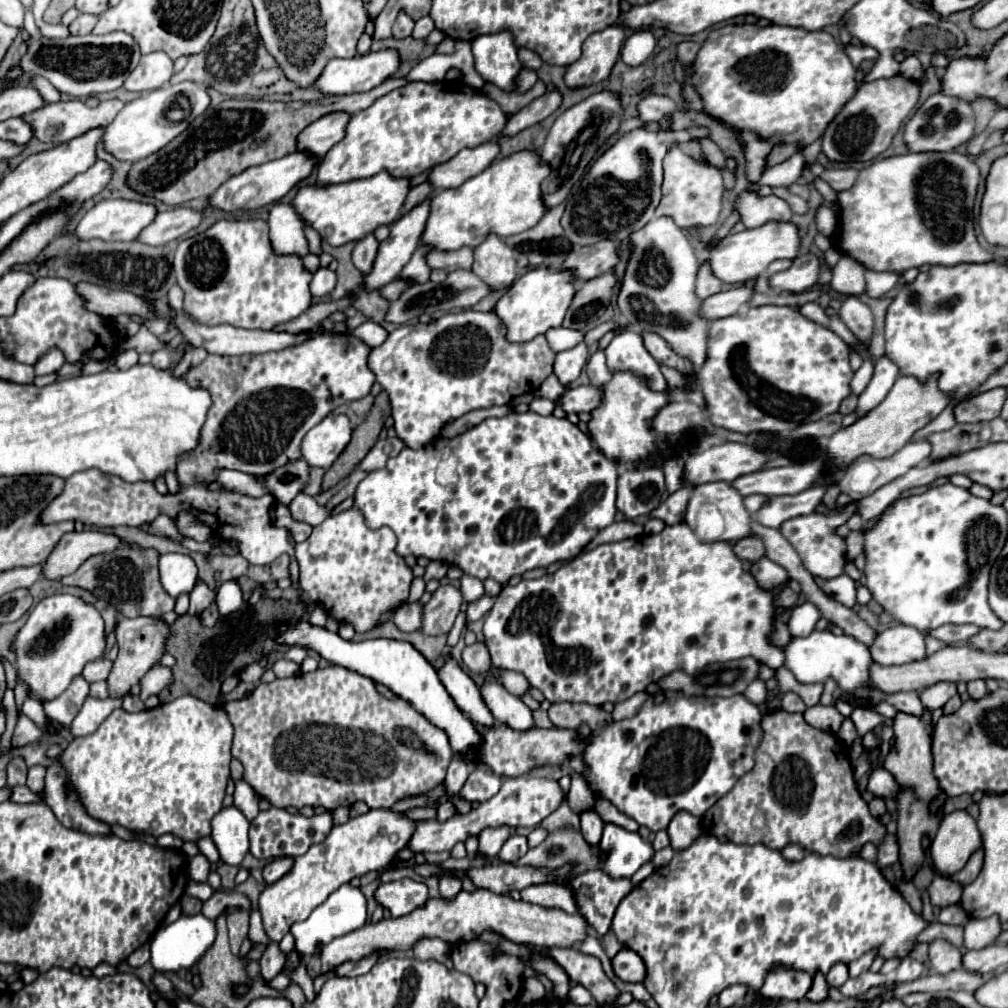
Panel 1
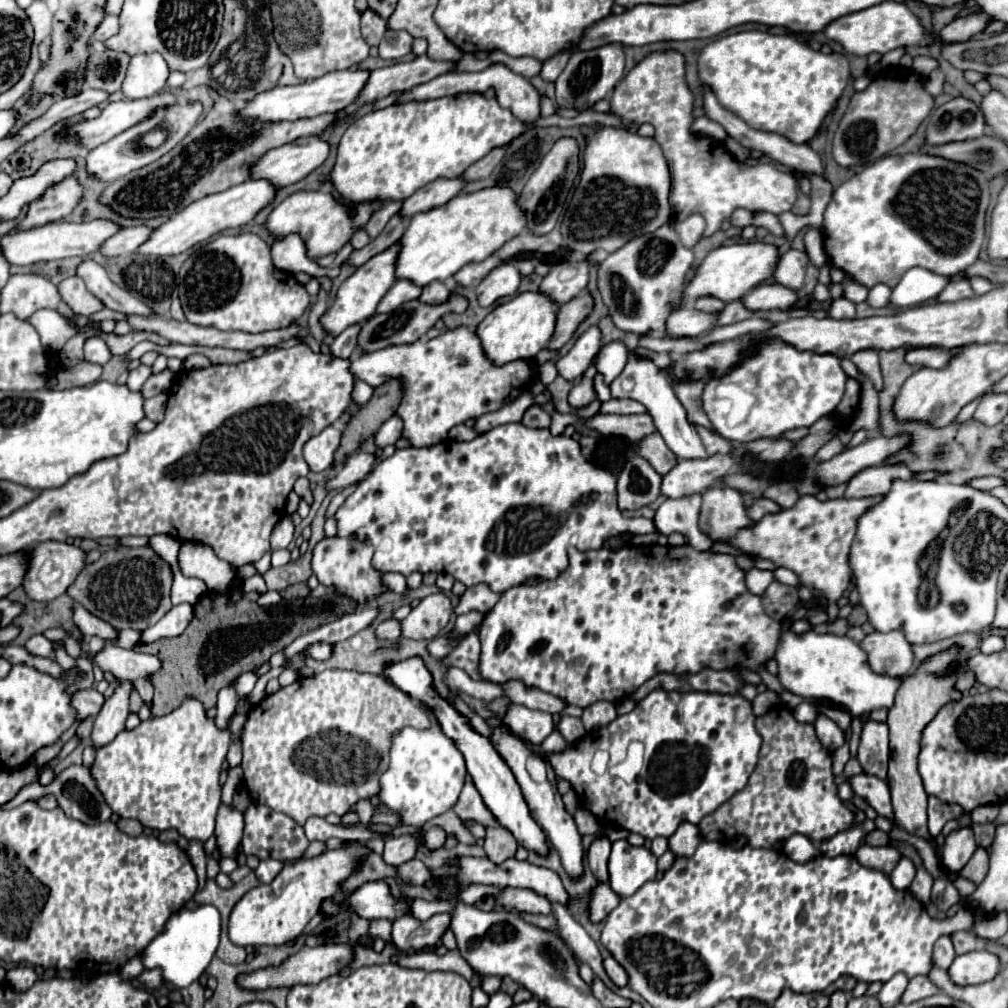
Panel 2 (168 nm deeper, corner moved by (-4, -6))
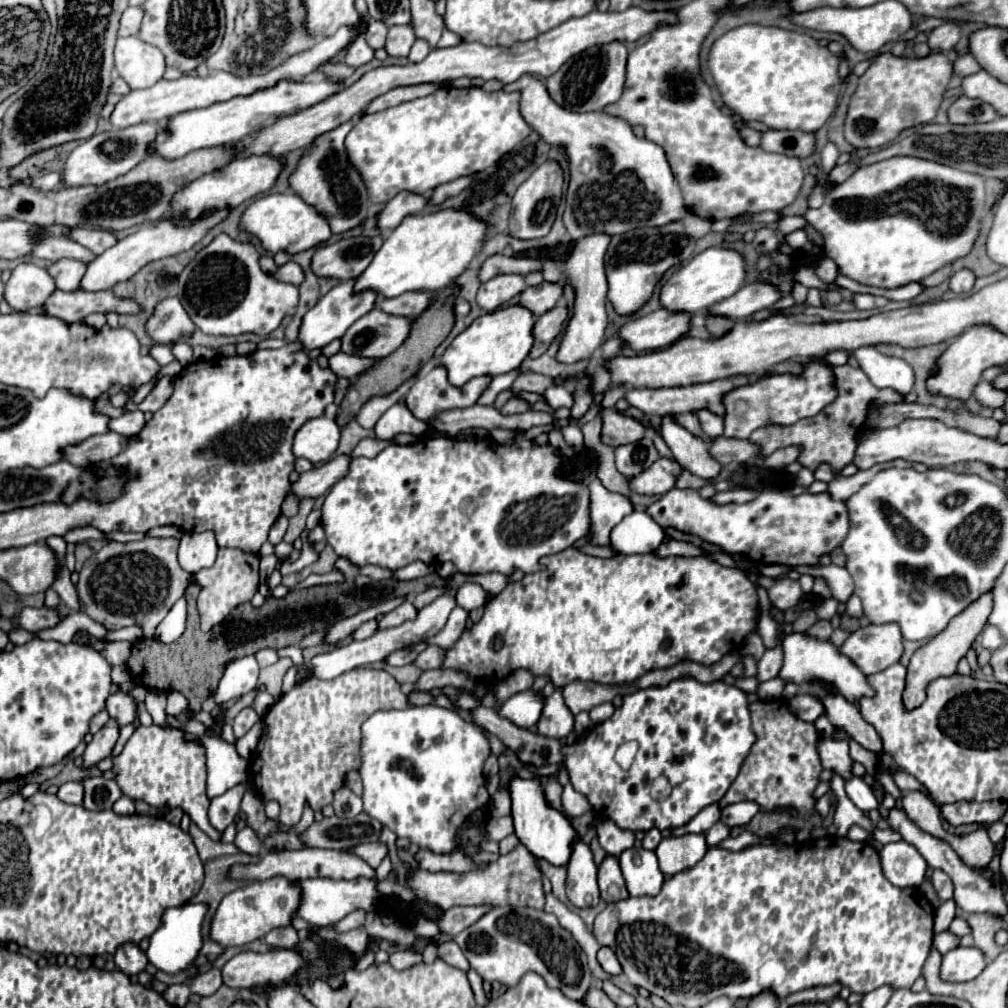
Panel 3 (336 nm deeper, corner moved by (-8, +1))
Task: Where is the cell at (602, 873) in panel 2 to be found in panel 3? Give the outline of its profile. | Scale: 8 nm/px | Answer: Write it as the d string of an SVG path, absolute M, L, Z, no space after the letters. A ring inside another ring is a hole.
M606 855L604 861L598 867L598 885L600 885L600 895L608 903L616 903L628 897L628 891L624 887L624 879L620 873L618 859L614 855Z

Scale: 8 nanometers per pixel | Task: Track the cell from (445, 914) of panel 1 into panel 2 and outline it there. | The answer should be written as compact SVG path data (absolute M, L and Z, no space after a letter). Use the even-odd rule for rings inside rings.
M322 944L322 946L302 946L296 954L288 956L280 966L266 966L254 972L240 974L236 984L244 990L268 990L268 988L292 988L296 984L318 984L320 980L338 974L352 960L352 948L346 944Z

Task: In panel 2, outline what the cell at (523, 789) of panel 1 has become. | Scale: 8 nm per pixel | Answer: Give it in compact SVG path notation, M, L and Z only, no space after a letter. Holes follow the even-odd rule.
M410 834L408 836L398 836L398 838L388 838L384 842L382 860L388 866L400 866L400 864L404 864L404 862L414 858L418 844L422 844L422 840L416 842Z

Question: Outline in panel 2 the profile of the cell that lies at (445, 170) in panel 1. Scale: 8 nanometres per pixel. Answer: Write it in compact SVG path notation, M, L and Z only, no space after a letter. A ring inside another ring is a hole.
M460 178L434 180L432 184L426 184L424 188L416 190L408 200L402 202L400 216L402 218L412 218L418 212L428 212L428 210L434 210L438 206L444 206L462 188L464 188L464 180L460 180Z

